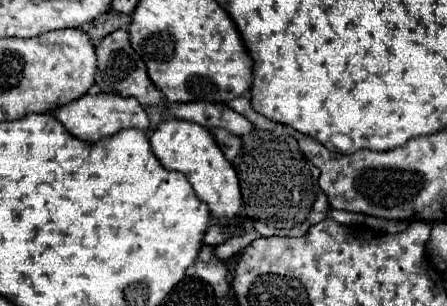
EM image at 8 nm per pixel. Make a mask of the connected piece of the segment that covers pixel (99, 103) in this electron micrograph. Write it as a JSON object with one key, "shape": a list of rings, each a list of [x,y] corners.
{"shape":[[[86,94],[78,100],[70,102],[68,106],[62,106],[52,116],[56,116],[72,136],[76,136],[84,142],[98,142],[98,140],[108,138],[124,128],[138,128],[138,130],[146,132],[150,126],[146,112],[136,98],[120,98],[116,94],[96,94],[96,96]]]}

